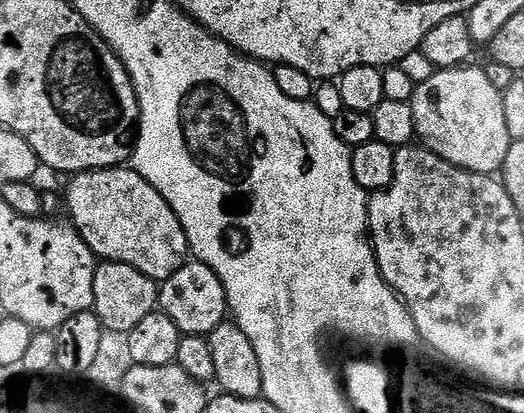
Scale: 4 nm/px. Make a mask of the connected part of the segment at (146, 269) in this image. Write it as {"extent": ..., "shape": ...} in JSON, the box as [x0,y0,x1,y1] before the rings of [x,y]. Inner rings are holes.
{"extent":[67,168,189,283],"shape":[[[134,168],[94,169],[88,173],[76,173],[70,181],[71,186],[67,189],[67,209],[71,212],[70,224],[74,225],[83,242],[95,252],[96,258],[137,267],[141,275],[157,283],[169,280],[181,266],[187,264],[189,260],[187,236],[177,215],[171,210],[167,200],[140,173],[136,173]]]}

